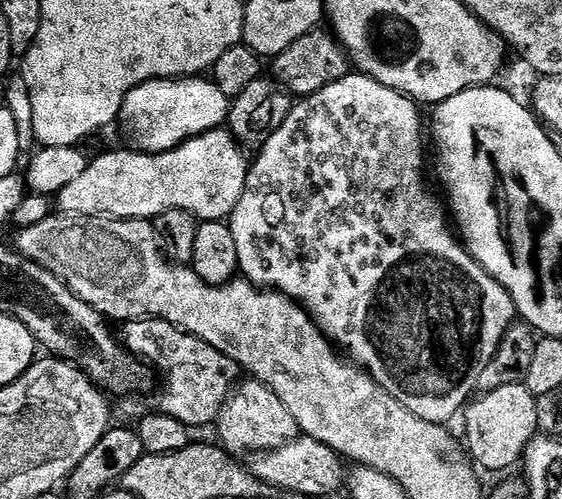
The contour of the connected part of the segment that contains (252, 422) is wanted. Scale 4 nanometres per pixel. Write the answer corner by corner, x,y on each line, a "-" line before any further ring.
252,378
234,387
229,399
221,407
221,413
217,416
216,428
221,435
220,447
230,454
270,452
297,439
299,435
295,418
291,418
291,410
287,410
287,406
279,402
277,395
266,384

